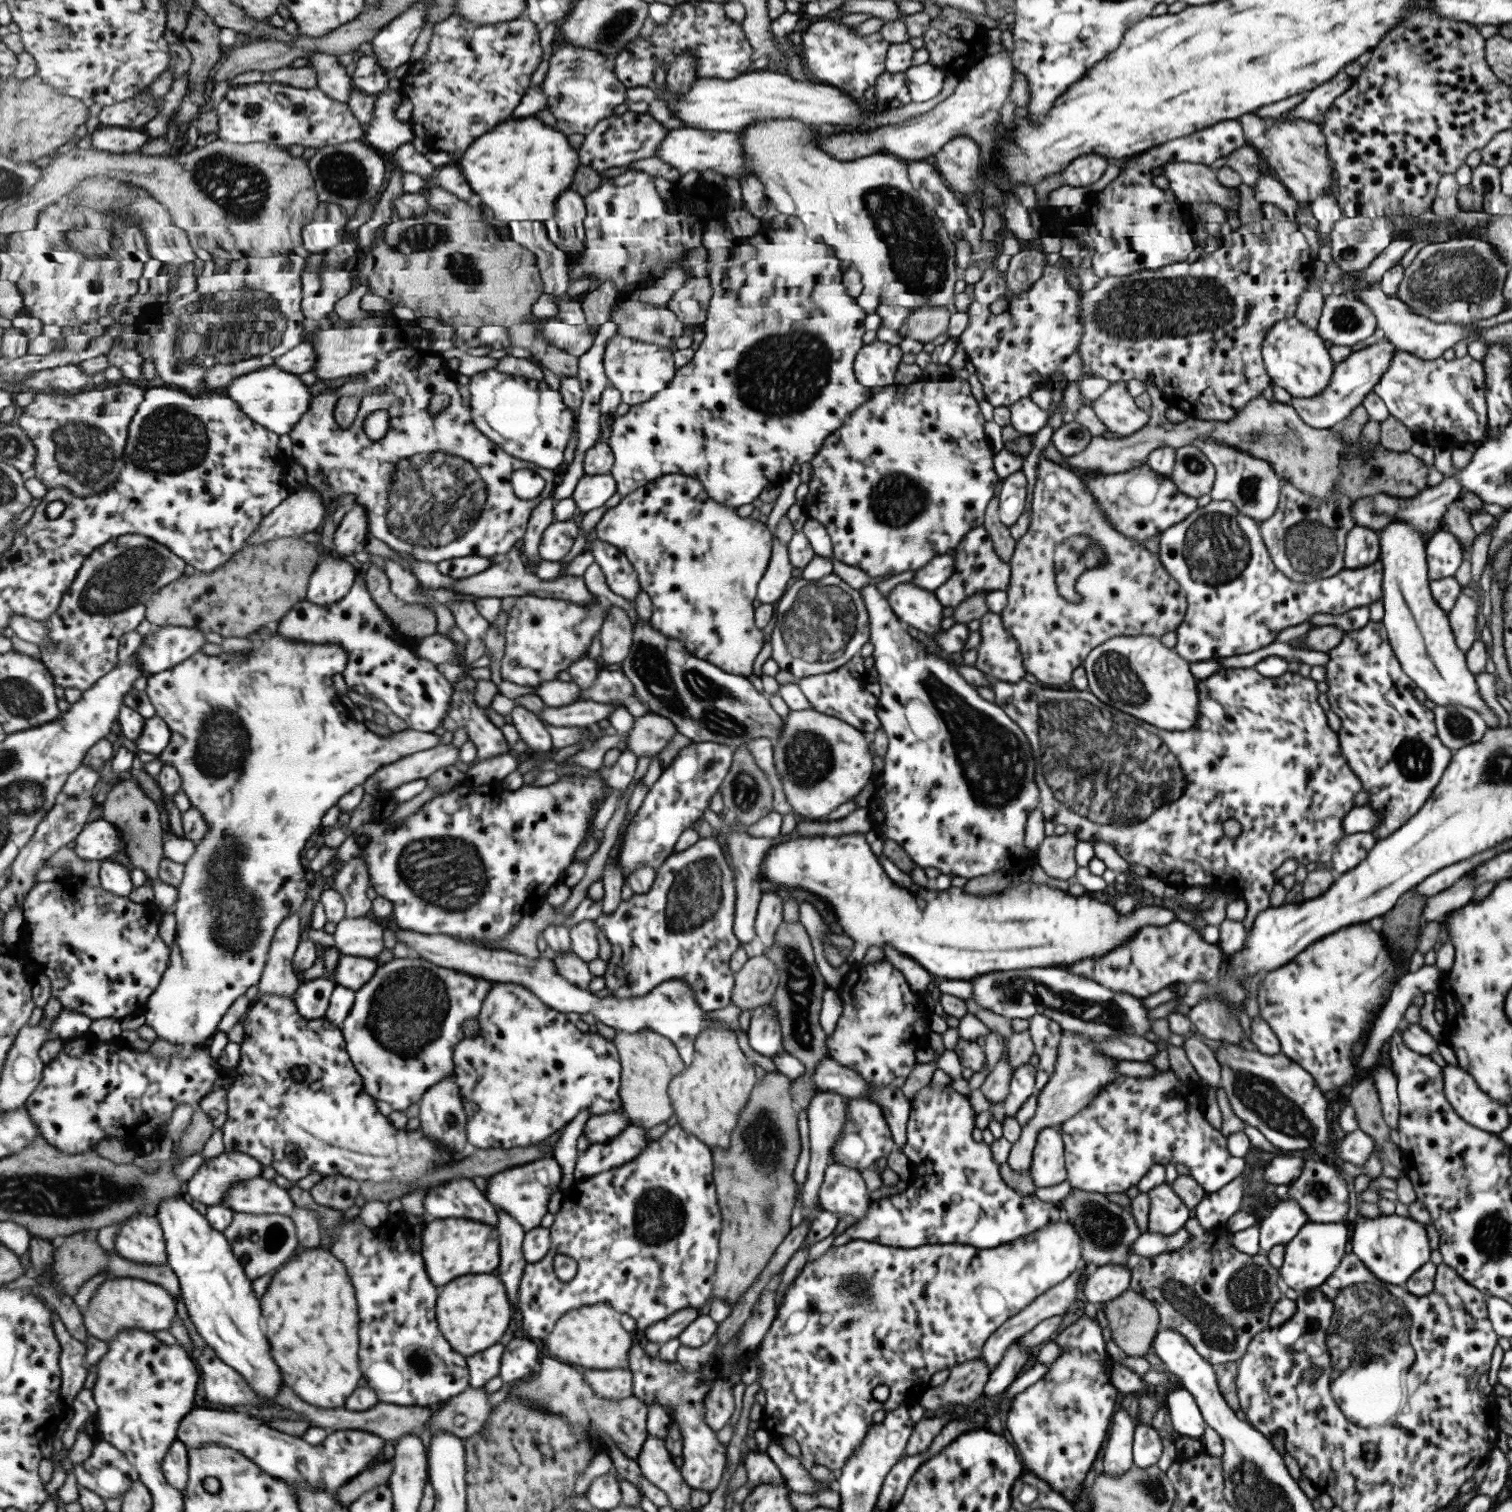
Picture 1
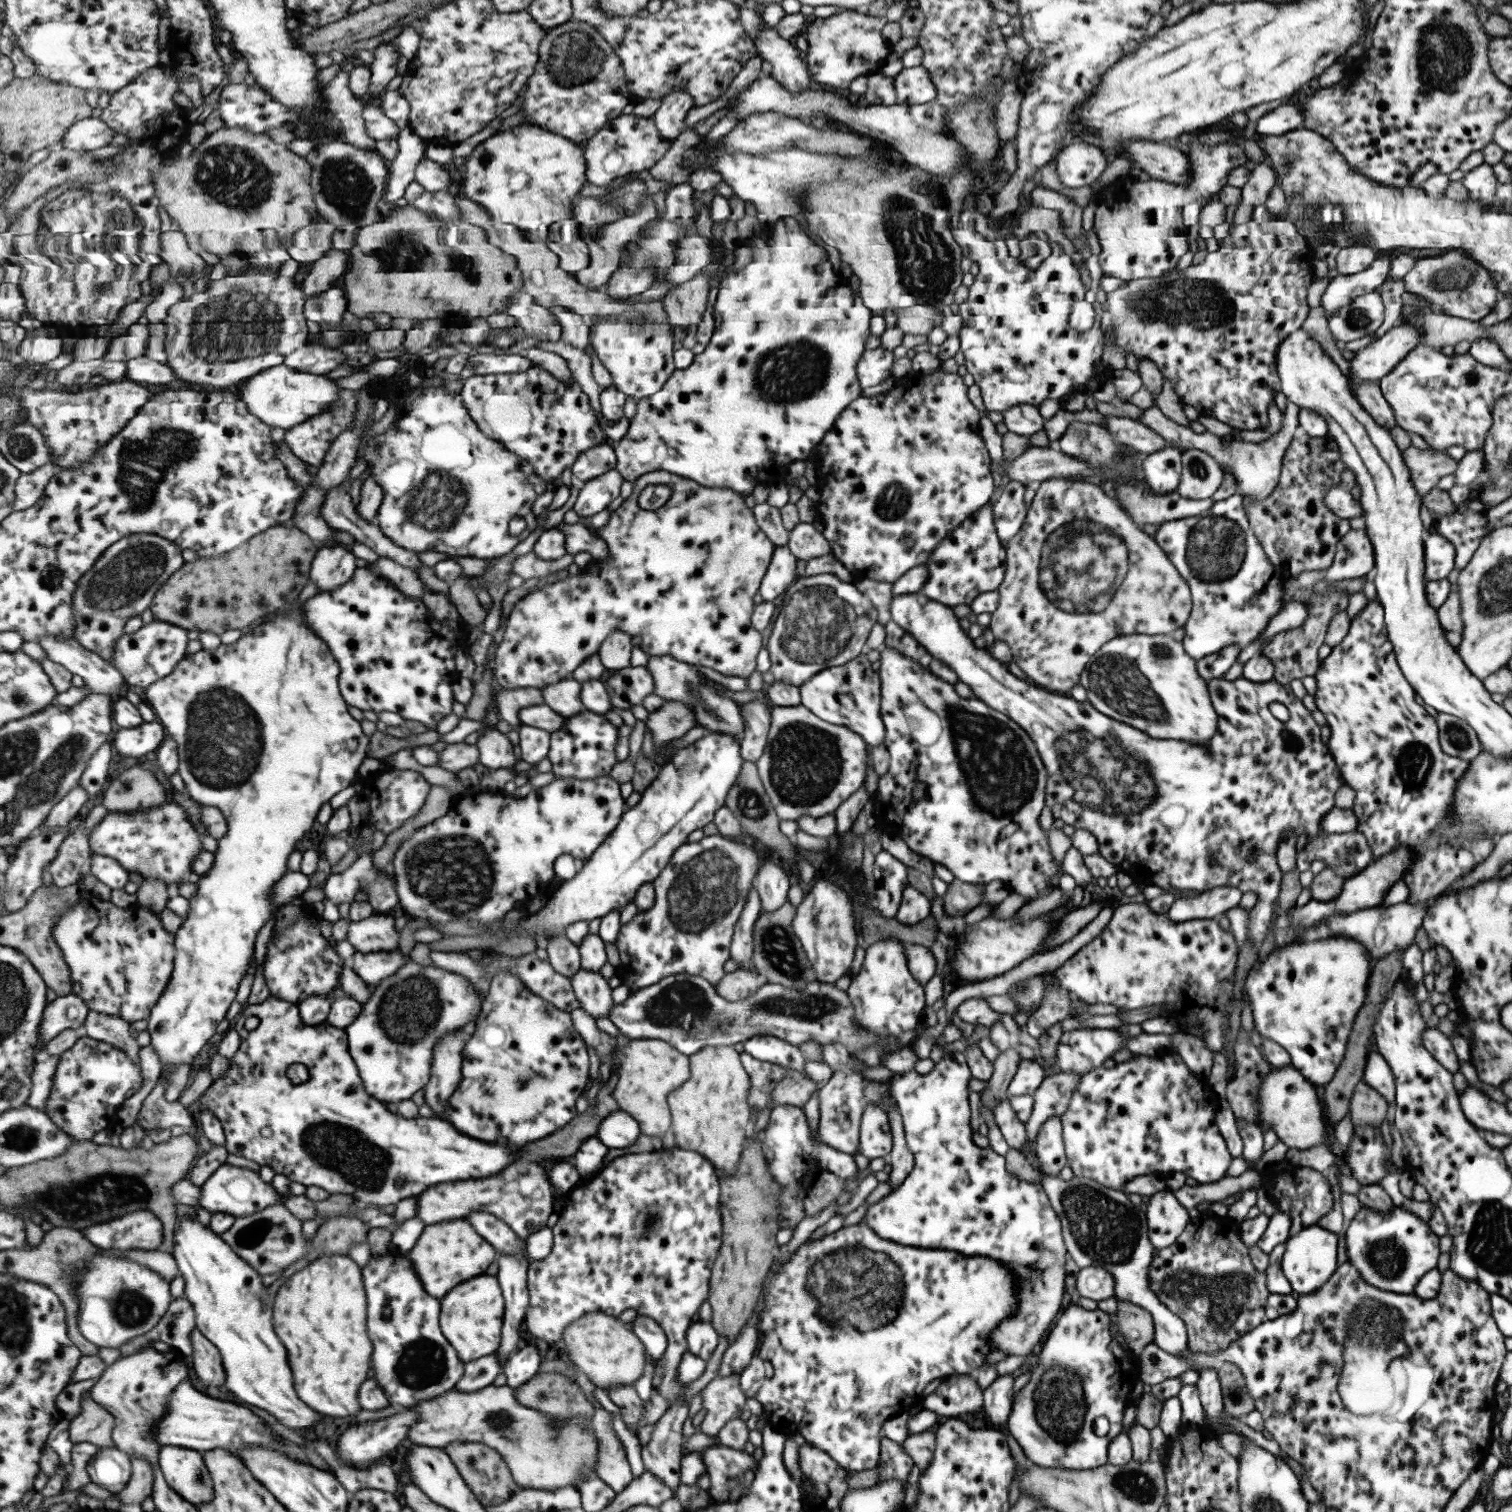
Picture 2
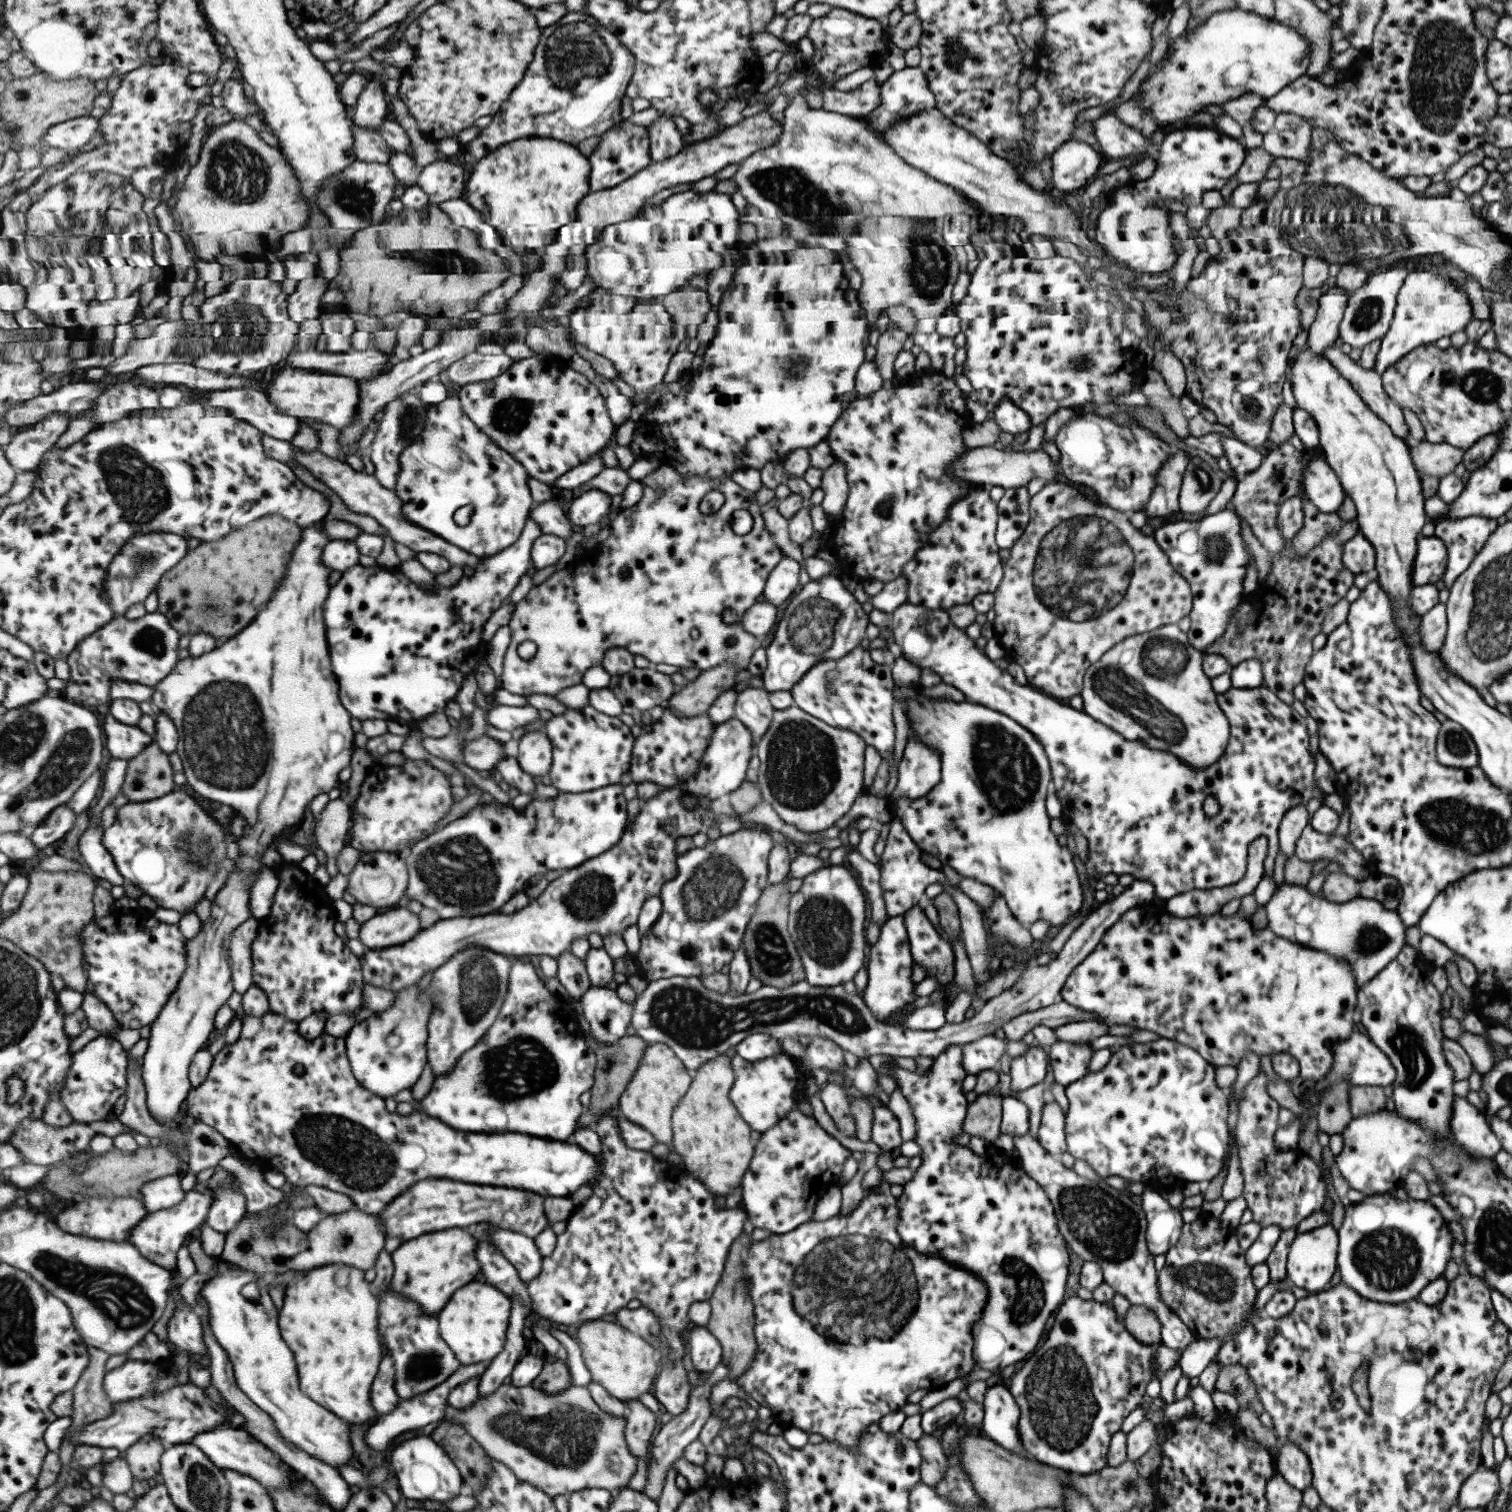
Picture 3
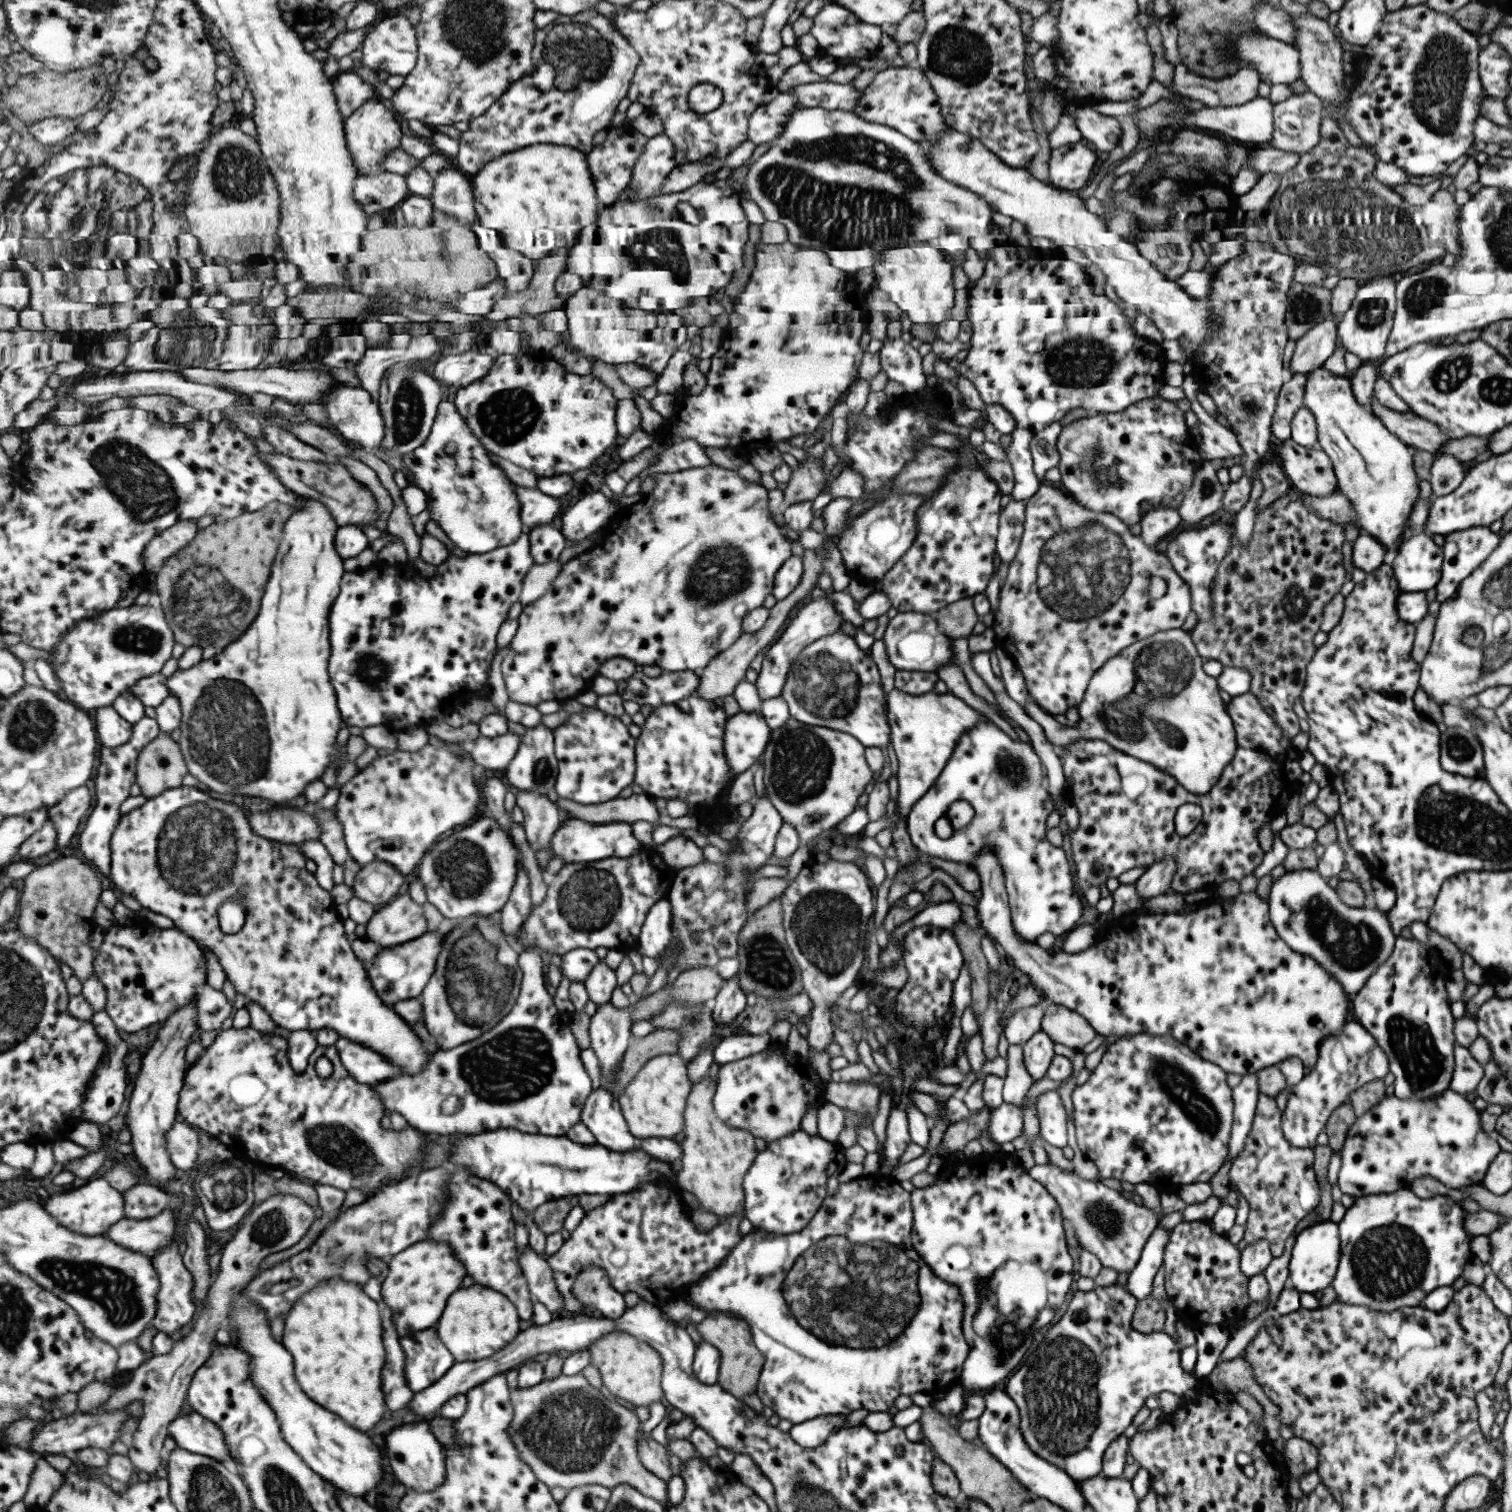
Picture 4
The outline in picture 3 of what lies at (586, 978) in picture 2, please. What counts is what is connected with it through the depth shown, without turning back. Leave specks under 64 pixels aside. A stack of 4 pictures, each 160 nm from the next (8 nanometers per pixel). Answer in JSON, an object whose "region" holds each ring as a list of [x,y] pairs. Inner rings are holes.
{"region":[[[591,985],[589,990],[579,1000],[582,1003],[583,1015],[591,1024],[595,1040],[601,1041],[603,1045],[614,1045],[619,1039],[627,1037],[627,1028],[633,1022],[634,1001],[624,1002],[617,996],[617,992],[611,988]]]}

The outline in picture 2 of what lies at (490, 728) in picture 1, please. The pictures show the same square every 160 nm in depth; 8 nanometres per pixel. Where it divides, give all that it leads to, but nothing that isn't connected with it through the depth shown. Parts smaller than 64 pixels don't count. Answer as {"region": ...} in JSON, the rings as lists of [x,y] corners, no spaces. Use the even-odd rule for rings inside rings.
{"region":[[[485,729],[481,740],[476,743],[481,753],[480,764],[494,771],[509,768],[513,770],[520,754],[515,752],[511,740],[499,729]]]}

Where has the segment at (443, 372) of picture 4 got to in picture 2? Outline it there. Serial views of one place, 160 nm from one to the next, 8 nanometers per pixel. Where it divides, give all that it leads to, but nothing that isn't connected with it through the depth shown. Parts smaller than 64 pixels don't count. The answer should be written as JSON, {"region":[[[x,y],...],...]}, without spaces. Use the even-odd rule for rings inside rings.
{"region":[[[479,353],[467,359],[475,369],[476,375],[513,374],[527,372],[535,362],[517,354]]]}

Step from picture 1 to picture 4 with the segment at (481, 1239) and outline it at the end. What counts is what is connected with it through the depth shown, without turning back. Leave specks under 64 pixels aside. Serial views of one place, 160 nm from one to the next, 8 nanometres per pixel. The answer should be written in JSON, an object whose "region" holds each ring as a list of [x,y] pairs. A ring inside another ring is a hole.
{"region":[[[431,1238],[422,1240],[407,1251],[393,1257],[388,1264],[387,1275],[382,1278],[382,1296],[383,1300],[393,1308],[393,1320],[400,1336],[404,1337],[417,1331],[426,1331],[440,1322],[439,1318],[441,1318],[443,1310],[447,1308],[451,1294],[461,1288],[467,1275],[468,1268],[457,1257],[455,1250],[449,1244],[437,1244]]]}

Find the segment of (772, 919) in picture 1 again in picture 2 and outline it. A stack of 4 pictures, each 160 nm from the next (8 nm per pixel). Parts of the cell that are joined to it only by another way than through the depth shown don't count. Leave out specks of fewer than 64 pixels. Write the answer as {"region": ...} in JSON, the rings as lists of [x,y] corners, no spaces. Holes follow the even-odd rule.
{"region":[[[767,861],[757,872],[757,882],[753,889],[760,899],[761,912],[773,912],[786,901],[786,894],[791,882],[781,867]]]}

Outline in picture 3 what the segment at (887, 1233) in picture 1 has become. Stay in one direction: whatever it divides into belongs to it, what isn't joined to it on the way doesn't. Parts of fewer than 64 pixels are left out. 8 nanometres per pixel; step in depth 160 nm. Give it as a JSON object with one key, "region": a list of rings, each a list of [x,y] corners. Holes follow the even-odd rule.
{"region":[[[950,1044],[945,1050],[932,1059],[933,1063],[924,1075],[919,1075],[918,1081],[909,1086],[909,1072],[896,1066],[888,1071],[882,1066],[876,1072],[892,1076],[894,1084],[899,1087],[903,1098],[911,1108],[915,1123],[913,1142],[920,1148],[921,1164],[911,1175],[911,1178],[902,1184],[901,1195],[896,1198],[899,1214],[897,1237],[909,1252],[920,1253],[929,1258],[945,1261],[945,1264],[966,1270],[975,1275],[977,1280],[985,1286],[988,1301],[982,1312],[982,1317],[975,1322],[971,1329],[972,1352],[974,1366],[993,1370],[1002,1370],[1006,1366],[1021,1364],[1029,1352],[1037,1346],[1037,1340],[1045,1328],[1045,1322],[1053,1317],[1056,1308],[1062,1303],[1065,1296],[1067,1266],[1069,1257],[1063,1237],[1059,1233],[1053,1207],[1041,1185],[1029,1178],[1023,1170],[1007,1168],[1005,1178],[1003,1170],[995,1170],[991,1164],[983,1166],[983,1155],[973,1153],[967,1145],[953,1142],[955,1136],[962,1133],[962,1124],[965,1119],[968,1102],[961,1090],[963,1079],[966,1077],[962,1069],[961,1045]],[[1017,1280],[1027,1280],[1039,1286],[1043,1296],[1041,1310],[1034,1312],[1033,1318],[1025,1324],[1011,1322],[1009,1308],[1017,1290]]]}

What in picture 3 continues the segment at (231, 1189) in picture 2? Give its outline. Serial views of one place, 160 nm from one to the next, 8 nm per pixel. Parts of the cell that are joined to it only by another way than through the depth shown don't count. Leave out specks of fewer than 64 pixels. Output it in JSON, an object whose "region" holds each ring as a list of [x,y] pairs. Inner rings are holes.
{"region":[[[194,1189],[190,1190],[178,1205],[150,1213],[146,1220],[143,1220],[141,1224],[133,1229],[129,1242],[137,1246],[137,1249],[148,1260],[174,1272],[177,1266],[179,1250],[188,1243],[188,1234],[191,1234],[195,1229],[199,1230],[206,1222],[207,1216],[209,1216],[209,1208],[212,1207],[215,1196],[217,1194],[213,1190],[205,1190],[203,1192],[198,1192]]]}

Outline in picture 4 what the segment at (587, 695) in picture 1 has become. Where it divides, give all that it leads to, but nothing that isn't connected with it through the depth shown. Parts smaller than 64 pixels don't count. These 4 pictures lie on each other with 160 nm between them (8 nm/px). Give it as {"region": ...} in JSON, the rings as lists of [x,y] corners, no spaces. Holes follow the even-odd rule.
{"region":[[[639,669],[620,694],[641,706],[660,707],[690,697],[700,685],[699,671],[663,671],[658,677],[649,677]]]}

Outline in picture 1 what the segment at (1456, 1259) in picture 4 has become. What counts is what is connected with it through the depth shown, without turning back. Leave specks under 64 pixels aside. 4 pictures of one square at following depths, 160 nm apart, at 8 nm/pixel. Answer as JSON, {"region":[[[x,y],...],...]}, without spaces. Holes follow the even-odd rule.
{"region":[[[1393,1214],[1369,1220],[1361,1216],[1355,1224],[1349,1222],[1348,1225],[1348,1252],[1357,1256],[1361,1264],[1382,1283],[1403,1287],[1417,1269],[1429,1262],[1431,1250],[1425,1228],[1411,1218]]]}

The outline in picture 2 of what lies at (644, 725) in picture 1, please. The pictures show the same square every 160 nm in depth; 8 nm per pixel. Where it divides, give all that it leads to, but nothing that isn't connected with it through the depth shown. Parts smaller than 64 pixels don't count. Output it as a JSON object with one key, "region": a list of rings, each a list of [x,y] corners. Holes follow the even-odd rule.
{"region":[[[680,700],[664,702],[658,709],[649,712],[645,721],[645,728],[652,733],[653,745],[675,741],[695,726],[696,716],[692,706]]]}

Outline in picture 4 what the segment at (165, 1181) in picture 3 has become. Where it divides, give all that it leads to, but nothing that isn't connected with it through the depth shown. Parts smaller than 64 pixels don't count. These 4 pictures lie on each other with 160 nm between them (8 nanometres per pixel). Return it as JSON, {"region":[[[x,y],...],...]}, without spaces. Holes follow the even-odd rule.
{"region":[[[139,1183],[124,1193],[126,1196],[125,1219],[149,1220],[157,1218],[164,1208],[171,1207],[169,1190],[159,1184]]]}

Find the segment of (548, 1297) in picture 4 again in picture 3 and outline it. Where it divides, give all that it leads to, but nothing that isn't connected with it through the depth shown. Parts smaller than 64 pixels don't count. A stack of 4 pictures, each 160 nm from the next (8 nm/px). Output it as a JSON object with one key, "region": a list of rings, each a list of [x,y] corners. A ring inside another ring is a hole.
{"region":[[[499,1227],[493,1228],[493,1243],[517,1267],[521,1279],[526,1283],[539,1278],[544,1257],[541,1255],[535,1239]]]}

